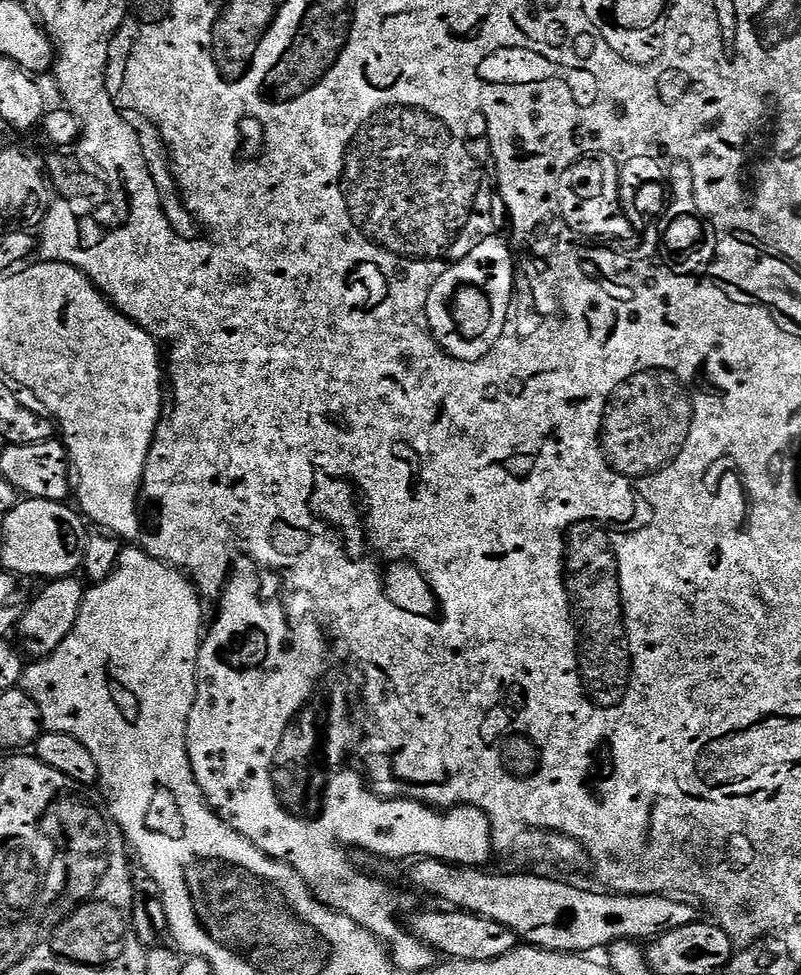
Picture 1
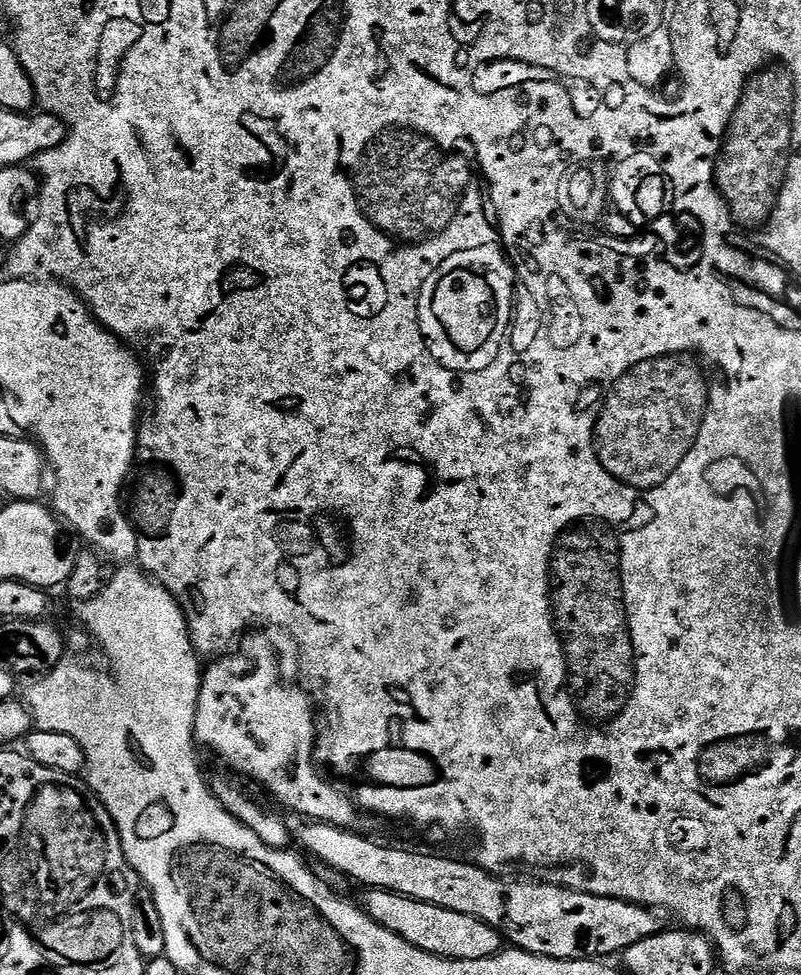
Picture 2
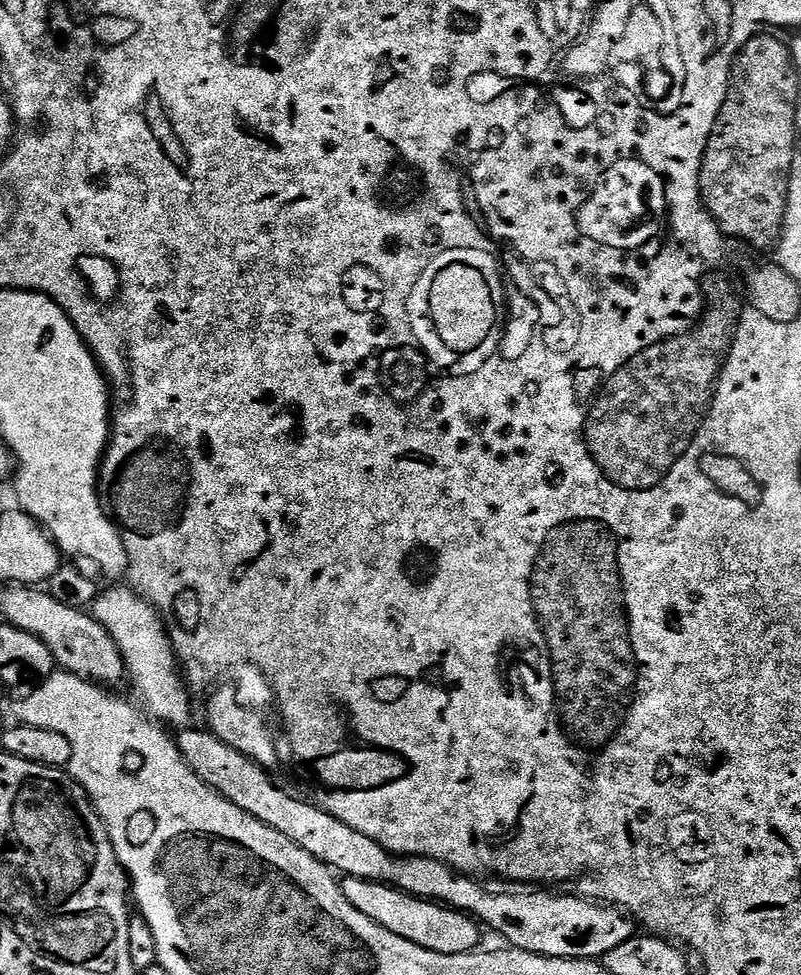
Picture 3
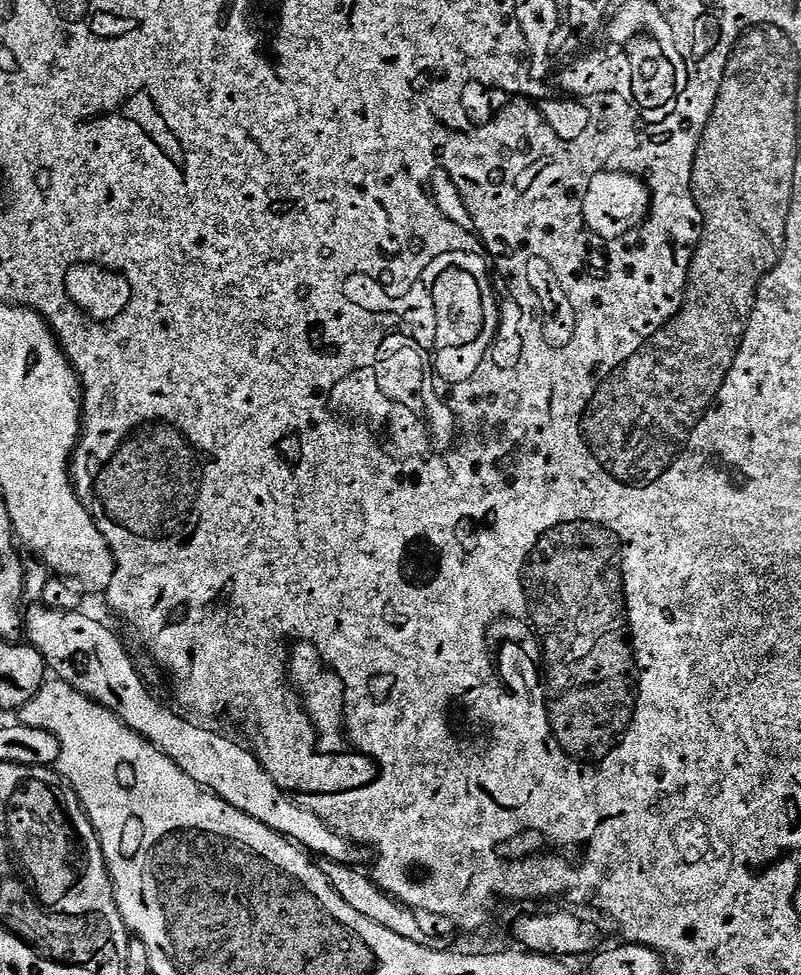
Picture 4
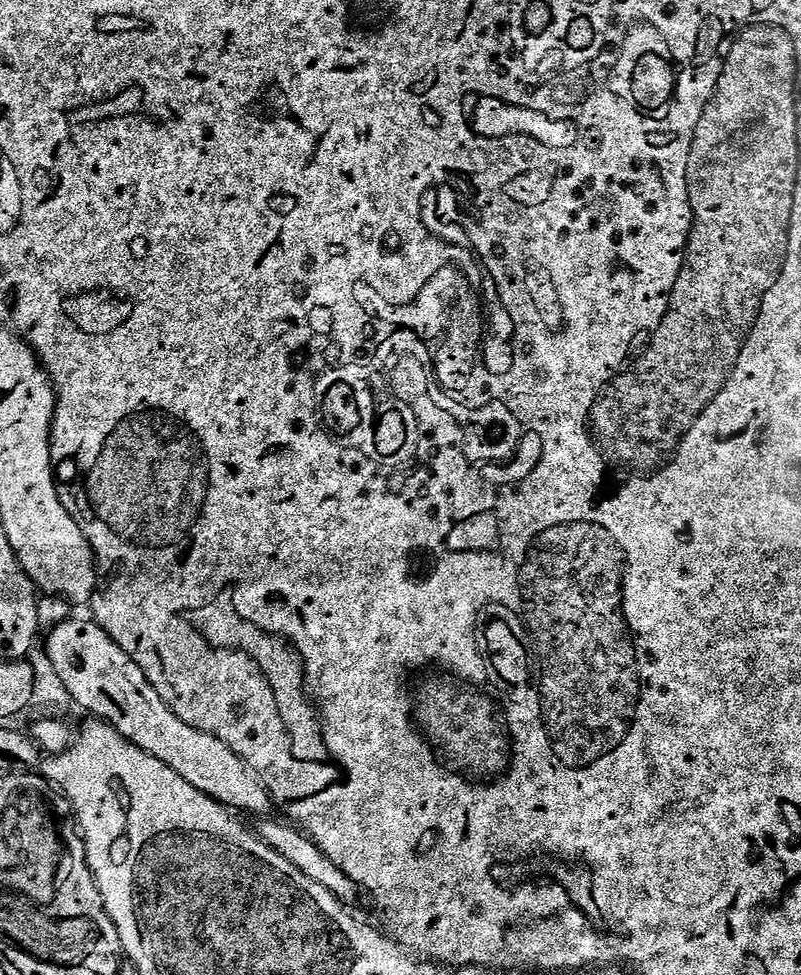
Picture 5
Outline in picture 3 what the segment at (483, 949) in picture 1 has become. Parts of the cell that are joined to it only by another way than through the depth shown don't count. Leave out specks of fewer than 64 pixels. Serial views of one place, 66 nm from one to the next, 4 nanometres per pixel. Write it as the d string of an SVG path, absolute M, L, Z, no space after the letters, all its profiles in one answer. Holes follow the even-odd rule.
M353 876L343 877L340 880L340 888L346 894L346 902L350 902L354 910L366 914L370 922L386 926L390 934L398 934L398 938L414 942L414 946L422 946L438 954L466 954L481 947L481 925L466 912L458 912L454 908L430 900L419 900L418 897L406 894L402 890L389 888L387 884Z

